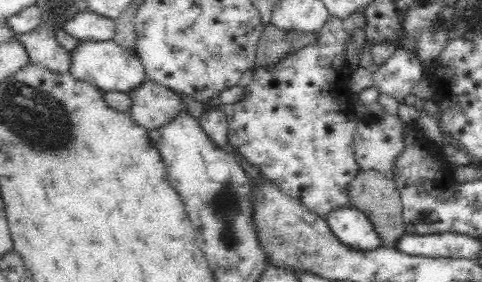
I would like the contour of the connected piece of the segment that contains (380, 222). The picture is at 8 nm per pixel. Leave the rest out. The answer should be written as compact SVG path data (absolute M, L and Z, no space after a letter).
M358 169L347 184L349 205L361 210L374 223L382 246L394 246L398 237L405 231L401 220L401 200L395 182L374 169Z

